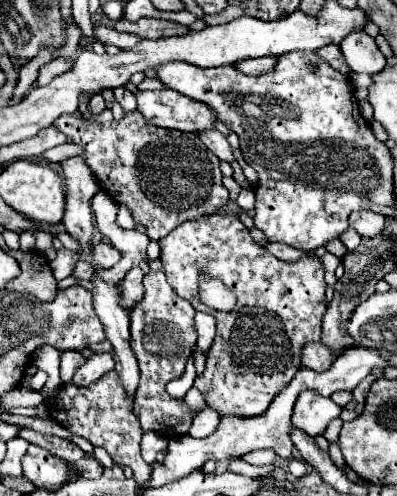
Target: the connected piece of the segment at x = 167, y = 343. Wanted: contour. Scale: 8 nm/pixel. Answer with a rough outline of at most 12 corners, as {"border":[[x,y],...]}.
{"border":[[161,260],[131,310],[143,432],[187,434],[193,412],[165,384],[197,344],[195,308]]}

